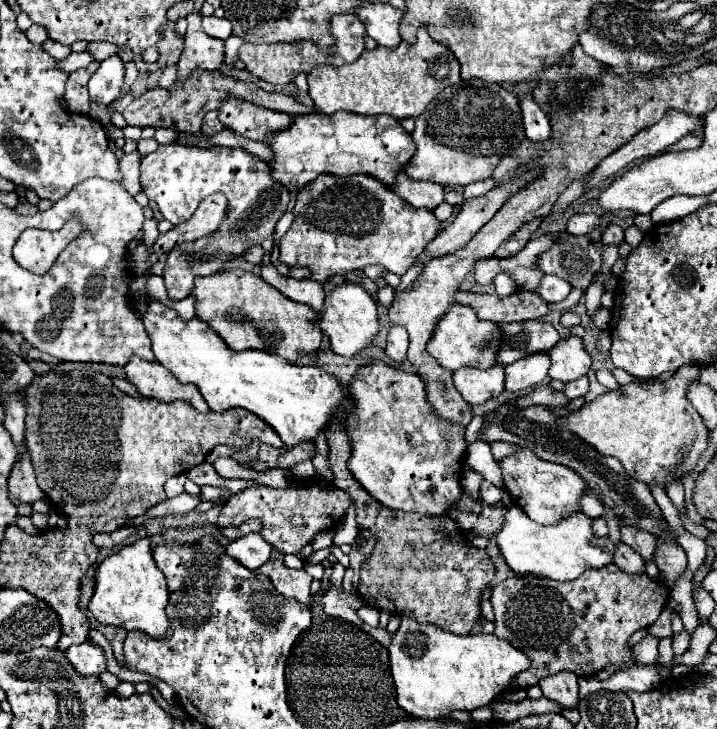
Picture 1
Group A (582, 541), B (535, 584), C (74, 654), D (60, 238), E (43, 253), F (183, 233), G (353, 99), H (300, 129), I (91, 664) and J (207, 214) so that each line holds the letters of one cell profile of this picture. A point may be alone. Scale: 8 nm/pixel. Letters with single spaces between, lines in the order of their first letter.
A
B
C I
D E
F J
G
H

